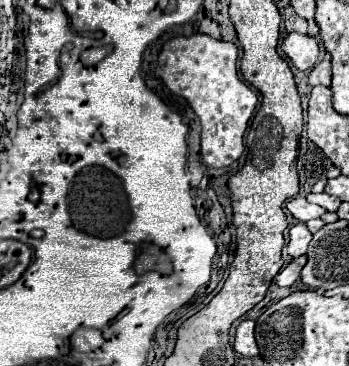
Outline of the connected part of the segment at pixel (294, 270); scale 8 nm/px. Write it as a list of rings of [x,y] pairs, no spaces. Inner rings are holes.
[[[302,255],[302,257],[298,257],[298,259],[292,259],[292,261],[278,273],[276,283],[278,283],[280,287],[290,287],[290,285],[300,277],[300,271],[302,271],[304,265],[306,265],[306,255]]]

